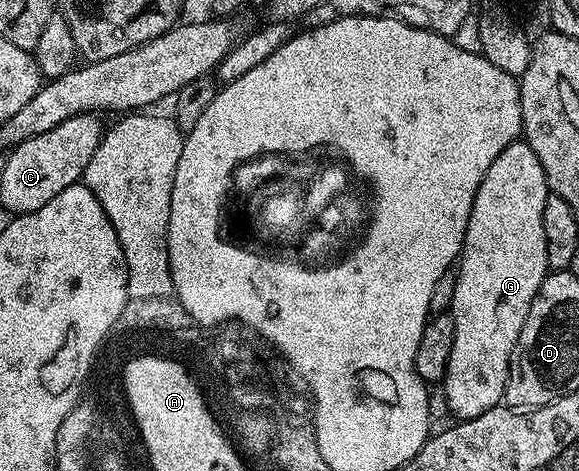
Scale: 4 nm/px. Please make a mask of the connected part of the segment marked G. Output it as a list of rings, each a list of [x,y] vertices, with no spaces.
[[[524,141],[507,145],[503,153],[491,161],[491,169],[487,169],[483,181],[479,181],[479,193],[475,193],[475,205],[471,205],[461,257],[455,267],[457,280],[451,308],[455,341],[443,380],[445,403],[457,414],[458,420],[479,417],[504,400],[511,353],[519,341],[531,301],[535,301],[539,285],[543,285],[550,272],[547,237],[543,237],[543,205],[550,193],[539,157],[535,157]]]

